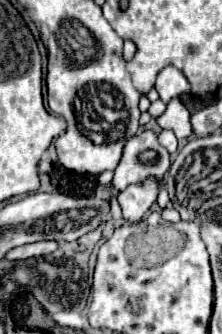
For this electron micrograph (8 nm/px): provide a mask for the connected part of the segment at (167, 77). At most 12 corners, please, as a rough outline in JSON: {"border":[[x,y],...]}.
{"border":[[178,68],[158,74],[156,90],[168,104],[190,94],[192,86]]}

